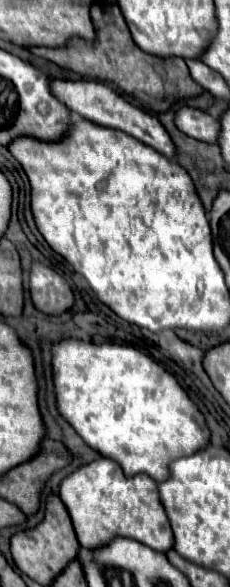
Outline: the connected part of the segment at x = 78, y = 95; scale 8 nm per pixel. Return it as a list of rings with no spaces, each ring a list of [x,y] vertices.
[[[50,78],[50,90],[62,104],[66,104],[68,110],[80,114],[82,118],[86,118],[94,124],[106,126],[106,128],[118,128],[118,130],[138,138],[140,142],[152,146],[154,150],[162,152],[164,156],[174,158],[174,144],[172,144],[168,132],[164,130],[164,126],[158,122],[158,118],[154,118],[154,116],[146,114],[144,110],[132,106],[130,102],[126,102],[118,92],[108,88],[106,84],[96,82],[96,80],[58,80],[58,78]]]

